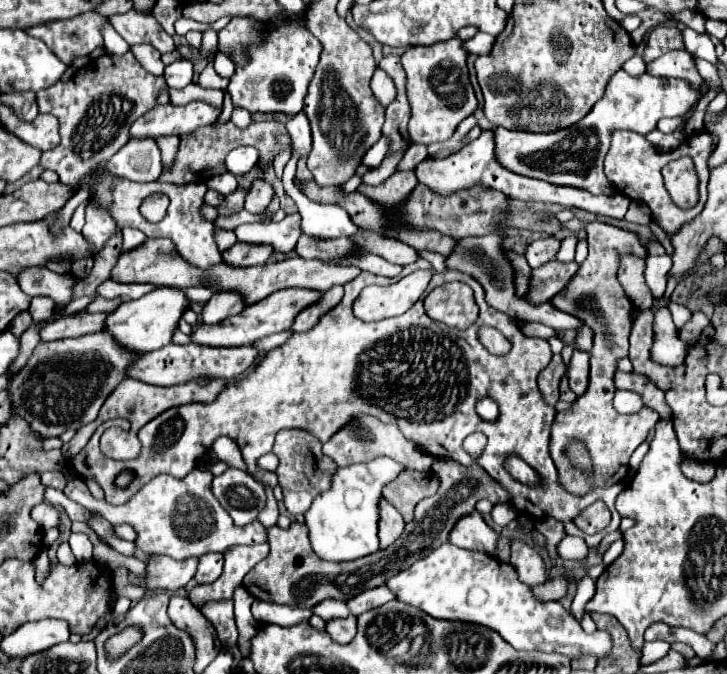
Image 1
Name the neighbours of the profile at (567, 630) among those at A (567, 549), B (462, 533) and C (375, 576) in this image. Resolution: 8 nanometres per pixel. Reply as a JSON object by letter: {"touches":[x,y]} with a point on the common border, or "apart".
{"A":"apart","B":{"touches":[471,549]},"C":{"touches":[415,561]}}

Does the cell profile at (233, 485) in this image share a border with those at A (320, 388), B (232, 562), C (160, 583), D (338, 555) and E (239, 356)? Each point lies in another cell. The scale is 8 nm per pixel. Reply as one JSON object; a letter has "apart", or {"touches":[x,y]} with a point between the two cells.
{"A":{"touches":[256,479]},"B":"apart","C":"apart","D":"apart","E":"apart"}

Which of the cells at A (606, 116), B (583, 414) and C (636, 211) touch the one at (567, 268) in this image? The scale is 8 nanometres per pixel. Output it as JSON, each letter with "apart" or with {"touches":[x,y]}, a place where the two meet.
{"A":"apart","B":{"touches":[565,284]},"C":"apart"}

